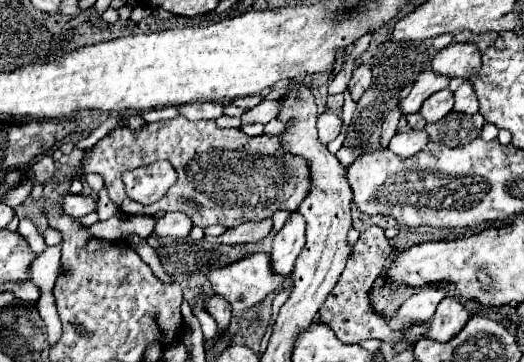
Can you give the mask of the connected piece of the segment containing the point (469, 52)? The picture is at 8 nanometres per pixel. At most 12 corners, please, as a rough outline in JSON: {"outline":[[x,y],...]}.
{"outline":[[453,43],[435,55],[437,75],[469,79],[481,69],[473,43]]}

